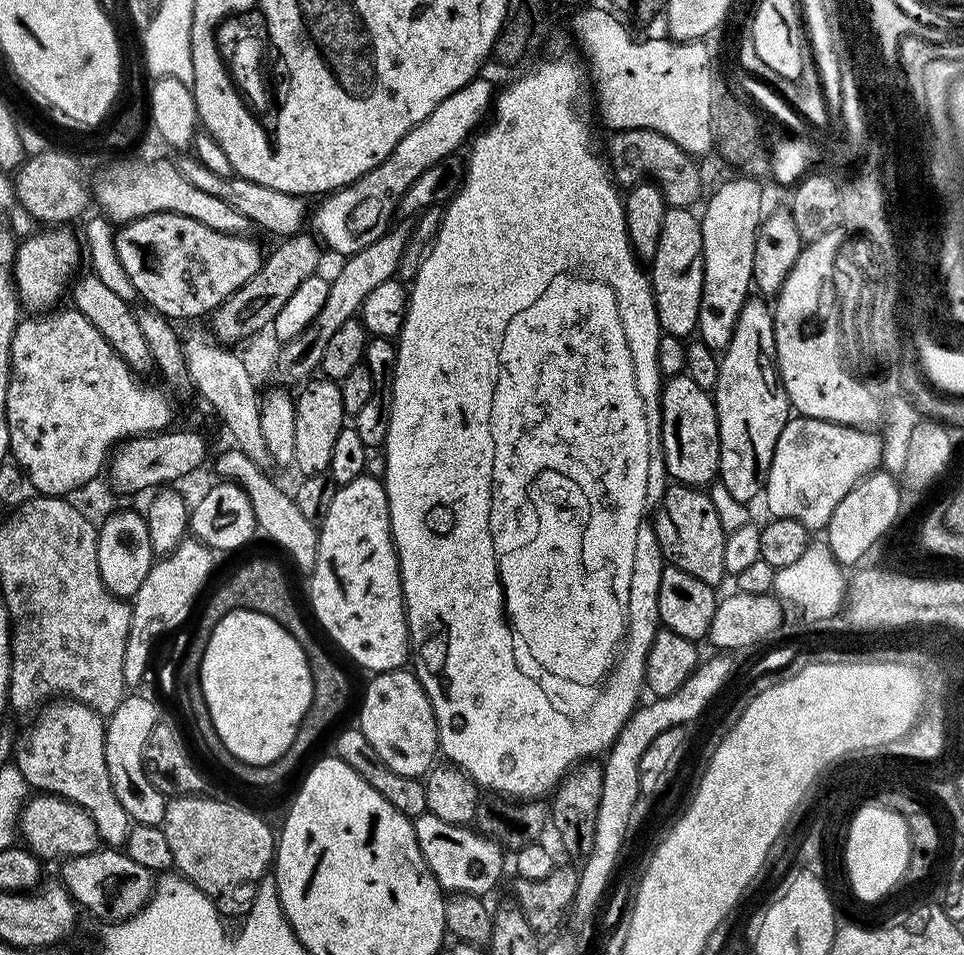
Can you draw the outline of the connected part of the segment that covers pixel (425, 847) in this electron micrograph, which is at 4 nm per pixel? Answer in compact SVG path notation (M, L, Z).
M430 811L423 812L420 816L415 817L414 834L418 838L418 846L422 850L422 858L426 862L426 866L432 871L434 878L445 893L461 892L462 894L484 898L487 897L487 892L495 890L496 883L499 882L500 875L504 872L506 852L490 837L483 836L472 826L442 822L442 818L438 818Z

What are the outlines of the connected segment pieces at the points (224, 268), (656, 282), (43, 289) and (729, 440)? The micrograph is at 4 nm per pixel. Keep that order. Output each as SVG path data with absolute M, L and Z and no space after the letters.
M159 212L132 220L129 224L119 225L114 232L114 243L118 262L122 262L122 270L126 270L126 278L134 286L136 296L147 307L161 312L173 322L188 320L191 316L204 316L216 311L221 304L225 304L240 287L254 274L258 274L262 263L262 252L251 240L251 235L241 234L231 236L218 230L210 230L202 226L194 218L186 218L182 214L173 212Z
M669 208L666 222L662 222L662 238L658 238L656 256L650 261L652 296L656 300L656 317L660 319L661 333L681 338L691 337L696 332L702 302L702 230L697 213L694 213L686 208Z
M52 226L19 241L12 279L16 281L16 294L25 309L32 308L28 310L36 314L51 309L55 305L52 303L63 292L65 295L70 281L77 275L76 263L82 260L82 240L72 230L68 226Z
M760 296L749 297L748 301L743 304L742 311L738 316L738 324L734 328L734 335L727 347L721 353L719 357L719 372L718 380L716 386L712 391L713 404L716 407L716 417L718 418L719 426L719 483L726 486L726 490L729 491L731 495L743 504L753 503L753 499L756 499L763 493L763 488L765 484L765 478L768 477L768 470L770 462L773 461L773 452L777 448L777 438L781 434L782 430L785 428L785 423L792 416L792 407L788 400L788 395L785 392L784 384L779 380L779 369L776 366L776 335L774 334L774 320L775 313L771 308L771 305Z

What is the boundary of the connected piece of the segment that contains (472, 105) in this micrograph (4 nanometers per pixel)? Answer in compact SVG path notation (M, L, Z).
M484 79L471 80L462 86L462 90L454 90L450 98L442 98L442 102L438 102L438 106L434 106L434 110L430 110L430 114L426 114L426 118L422 118L422 122L418 122L418 126L414 126L414 130L410 130L406 138L390 150L388 157L374 166L374 170L362 174L362 178L344 188L327 193L317 208L315 205L310 224L316 227L315 235L325 249L333 248L340 258L347 258L358 254L358 250L366 250L370 242L378 242L378 238L388 232L397 215L402 194L406 194L410 185L418 182L418 177L426 174L430 166L447 161L452 158L448 156L454 155L460 147L463 149L473 133L485 123L494 104L494 88L492 92L491 82Z

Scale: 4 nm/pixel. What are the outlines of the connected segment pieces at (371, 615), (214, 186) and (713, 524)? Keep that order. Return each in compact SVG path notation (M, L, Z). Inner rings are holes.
M365 474L354 478L354 482L342 484L337 487L334 494L334 502L330 502L330 510L326 510L326 518L318 525L318 550L316 551L316 564L310 573L312 581L308 584L308 600L312 603L312 612L316 620L328 631L328 636L353 660L364 668L369 668L369 673L379 674L392 672L395 668L404 668L410 660L410 645L408 643L408 619L404 613L404 595L402 594L402 578L400 567L396 557L396 547L392 541L392 527L390 526L390 514L388 513L388 495L383 483L376 480L371 474Z
M189 158L179 161L179 170L198 190L206 190L206 194L214 194L214 198L222 198L222 202L230 202L234 210L245 215L251 225L270 232L275 238L295 236L305 227L310 216L310 204L305 197L286 194L282 190L270 190L270 186L258 186L258 182L250 182L238 175L223 176L206 170L206 166L200 160Z
M669 483L664 490L662 506L655 509L650 525L656 532L663 559L671 567L694 574L694 578L713 586L720 586L726 579L726 533L707 491Z

